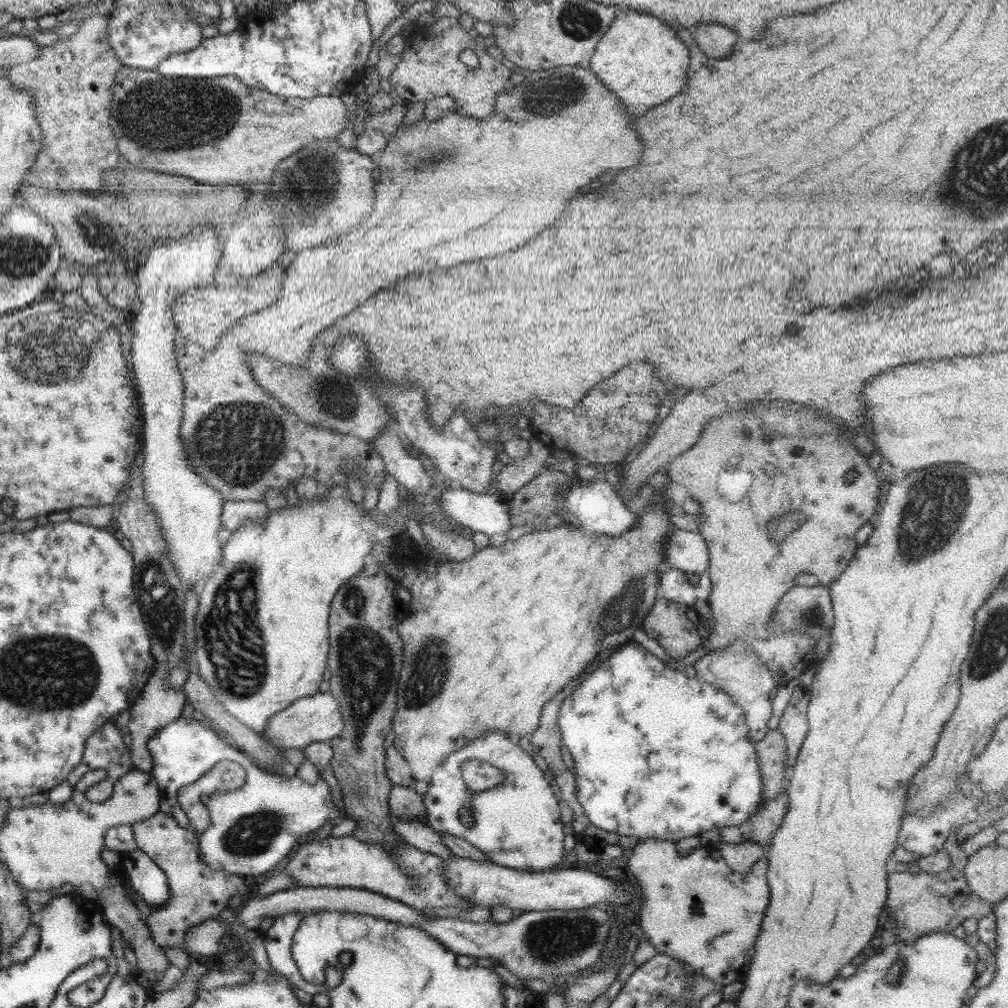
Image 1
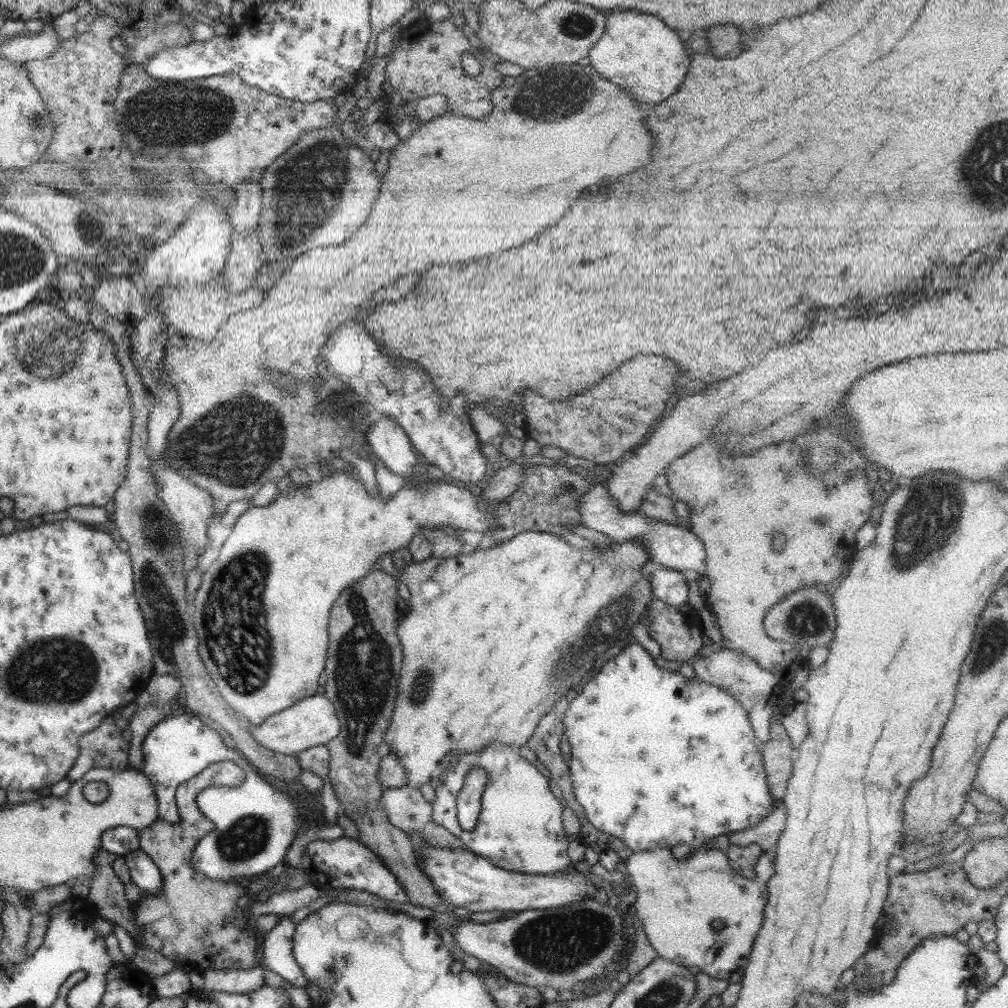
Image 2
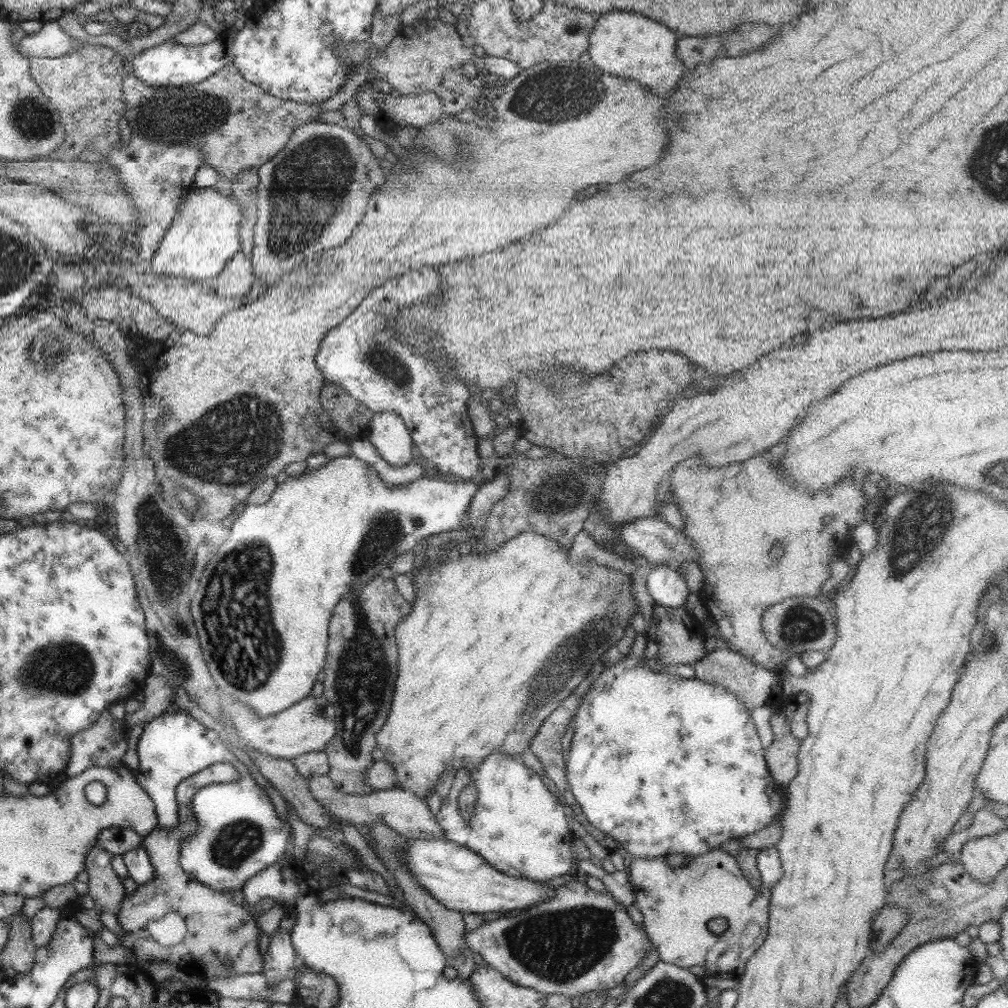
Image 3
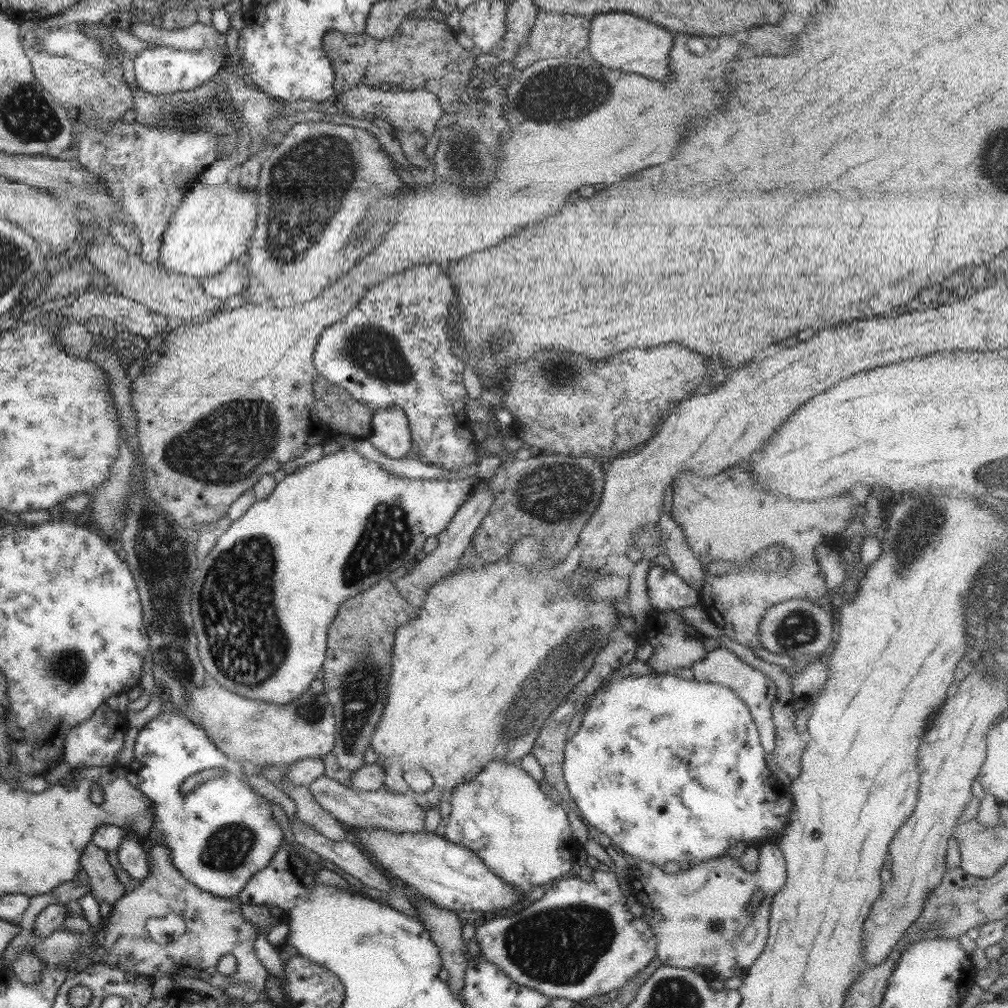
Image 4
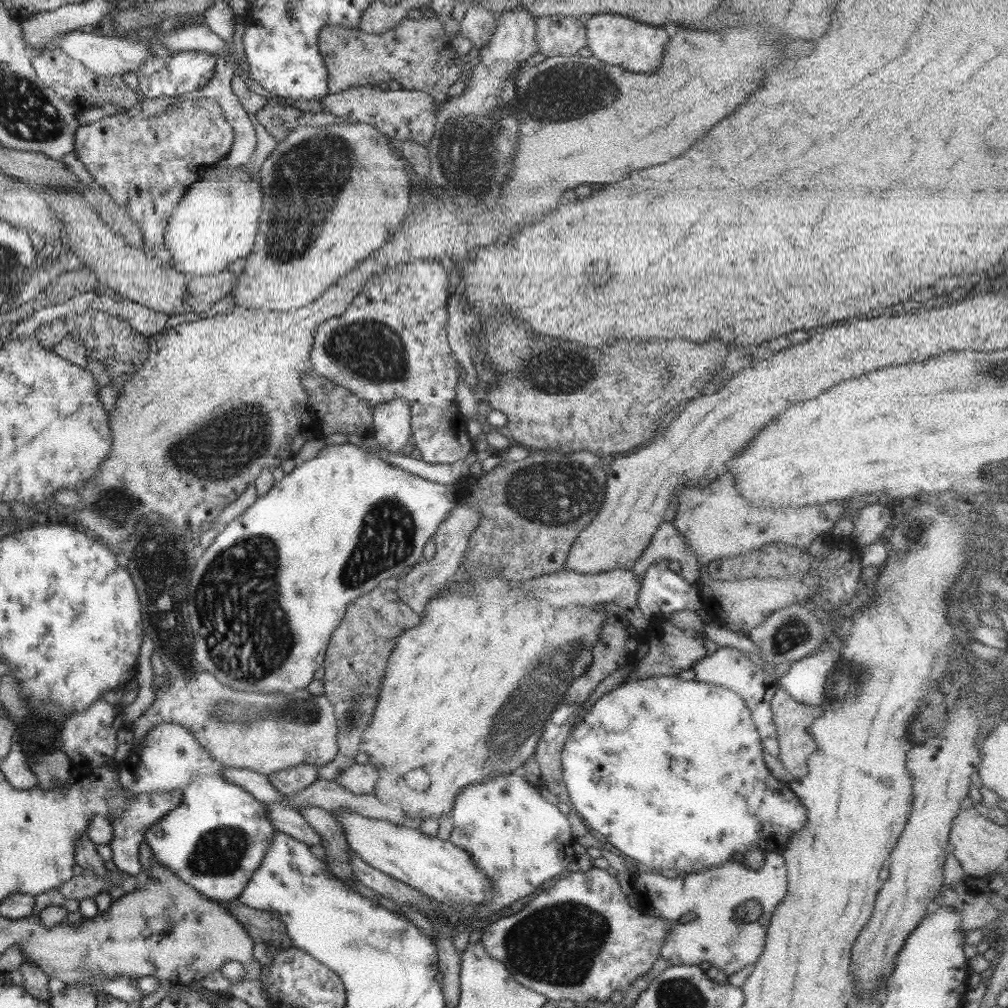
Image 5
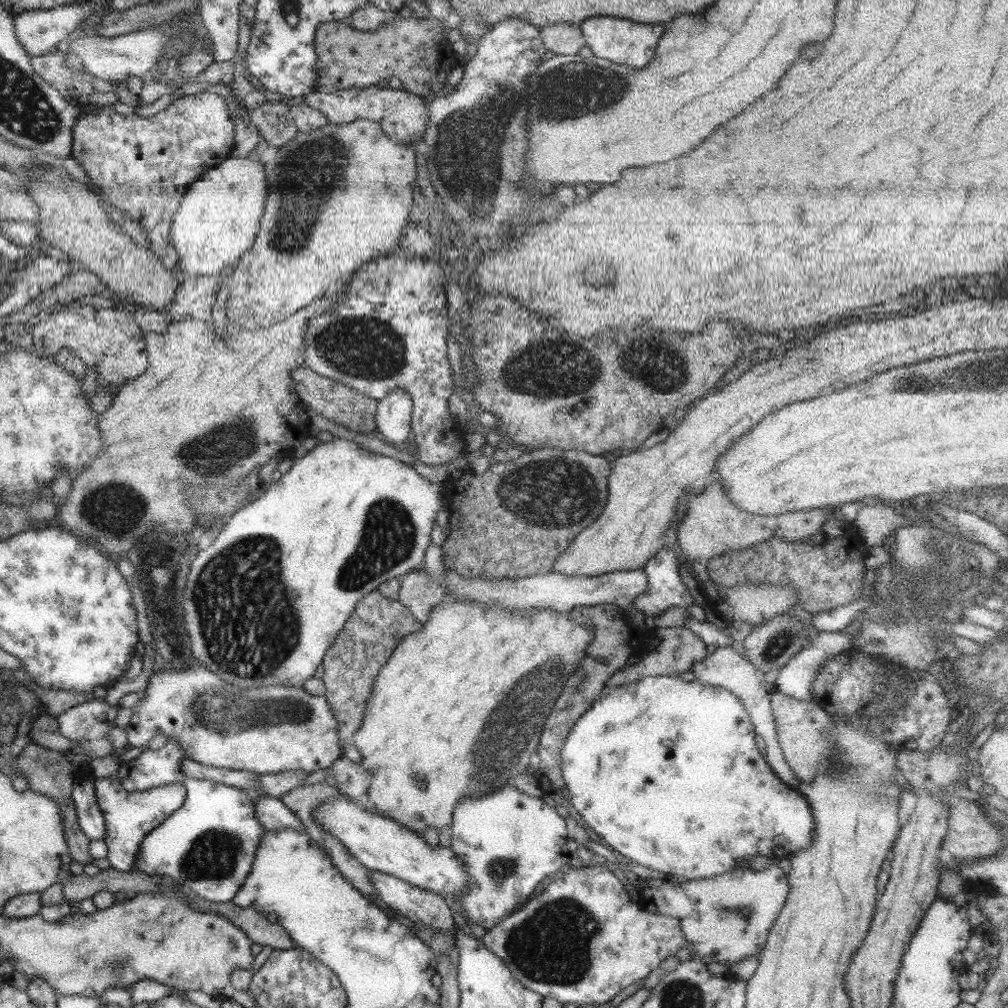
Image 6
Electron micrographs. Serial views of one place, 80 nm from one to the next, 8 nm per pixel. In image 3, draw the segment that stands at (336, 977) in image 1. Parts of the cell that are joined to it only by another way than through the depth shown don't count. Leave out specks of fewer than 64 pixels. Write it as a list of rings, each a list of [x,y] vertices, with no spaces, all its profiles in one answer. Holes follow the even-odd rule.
[[[285,923],[275,934],[270,935],[268,951],[264,956],[262,955],[262,973],[267,982],[277,984],[286,979],[295,981],[299,959],[292,944],[292,930],[289,926]]]

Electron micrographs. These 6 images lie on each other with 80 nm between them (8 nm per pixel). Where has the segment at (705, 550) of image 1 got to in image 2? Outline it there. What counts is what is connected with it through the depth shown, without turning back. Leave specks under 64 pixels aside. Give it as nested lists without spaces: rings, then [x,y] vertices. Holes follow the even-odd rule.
[[[603,479],[595,480],[593,487],[579,500],[581,524],[602,532],[612,541],[641,540],[649,552],[649,558],[656,564],[669,569],[676,569],[690,575],[692,572],[704,574],[706,570],[706,551],[704,543],[686,527],[648,518],[640,512],[624,512],[618,508],[617,502],[607,491]]]

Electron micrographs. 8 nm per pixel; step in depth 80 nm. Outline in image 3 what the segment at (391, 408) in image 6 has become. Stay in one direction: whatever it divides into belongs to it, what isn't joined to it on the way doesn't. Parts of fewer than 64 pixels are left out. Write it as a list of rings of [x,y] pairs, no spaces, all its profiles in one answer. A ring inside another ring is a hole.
[[[394,411],[374,412],[364,436],[388,464],[397,467],[419,460],[408,427]]]

